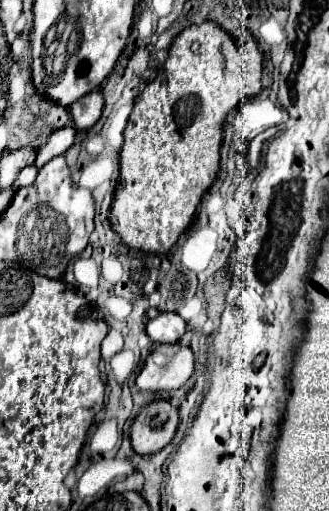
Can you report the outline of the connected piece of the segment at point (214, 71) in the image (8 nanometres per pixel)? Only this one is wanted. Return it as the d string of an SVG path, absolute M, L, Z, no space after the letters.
M205 21L203 25L191 25L175 37L159 79L151 81L143 89L125 129L125 143L119 159L121 183L115 191L109 221L127 247L167 255L177 245L179 235L193 223L195 209L201 203L203 193L211 187L219 173L223 125L229 113L235 111L247 97L247 73L247 63L241 57L233 35L217 23Z

